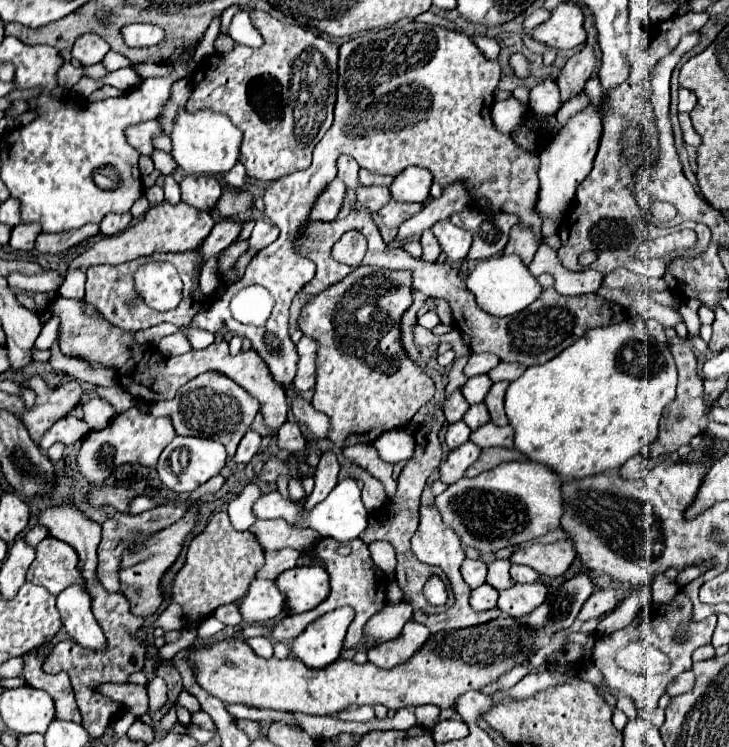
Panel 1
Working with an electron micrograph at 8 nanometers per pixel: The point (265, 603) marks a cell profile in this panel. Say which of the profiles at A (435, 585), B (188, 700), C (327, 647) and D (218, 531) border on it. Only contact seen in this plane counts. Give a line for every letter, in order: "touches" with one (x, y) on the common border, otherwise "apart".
A: apart
B: apart
C: apart
D: touches (248, 587)

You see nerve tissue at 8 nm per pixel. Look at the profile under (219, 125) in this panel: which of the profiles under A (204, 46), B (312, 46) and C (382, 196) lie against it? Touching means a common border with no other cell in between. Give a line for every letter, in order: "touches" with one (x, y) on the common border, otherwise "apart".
A: apart
B: touches (231, 123)
C: apart

